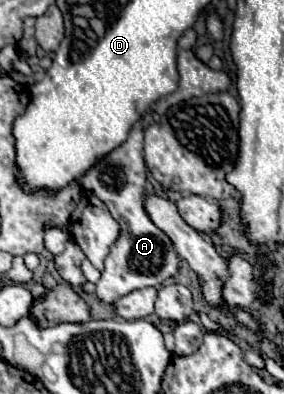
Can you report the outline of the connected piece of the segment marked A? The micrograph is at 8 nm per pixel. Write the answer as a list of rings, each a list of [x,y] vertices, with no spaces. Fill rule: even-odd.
[[[135,125],[129,133],[129,139],[103,157],[87,175],[81,179],[81,187],[99,197],[113,219],[119,223],[119,237],[111,245],[111,251],[105,259],[105,269],[97,281],[97,297],[105,303],[117,301],[121,295],[143,287],[159,287],[179,273],[179,255],[173,247],[173,241],[145,215],[143,209],[143,191],[145,191],[145,161],[143,161],[143,129]]]

